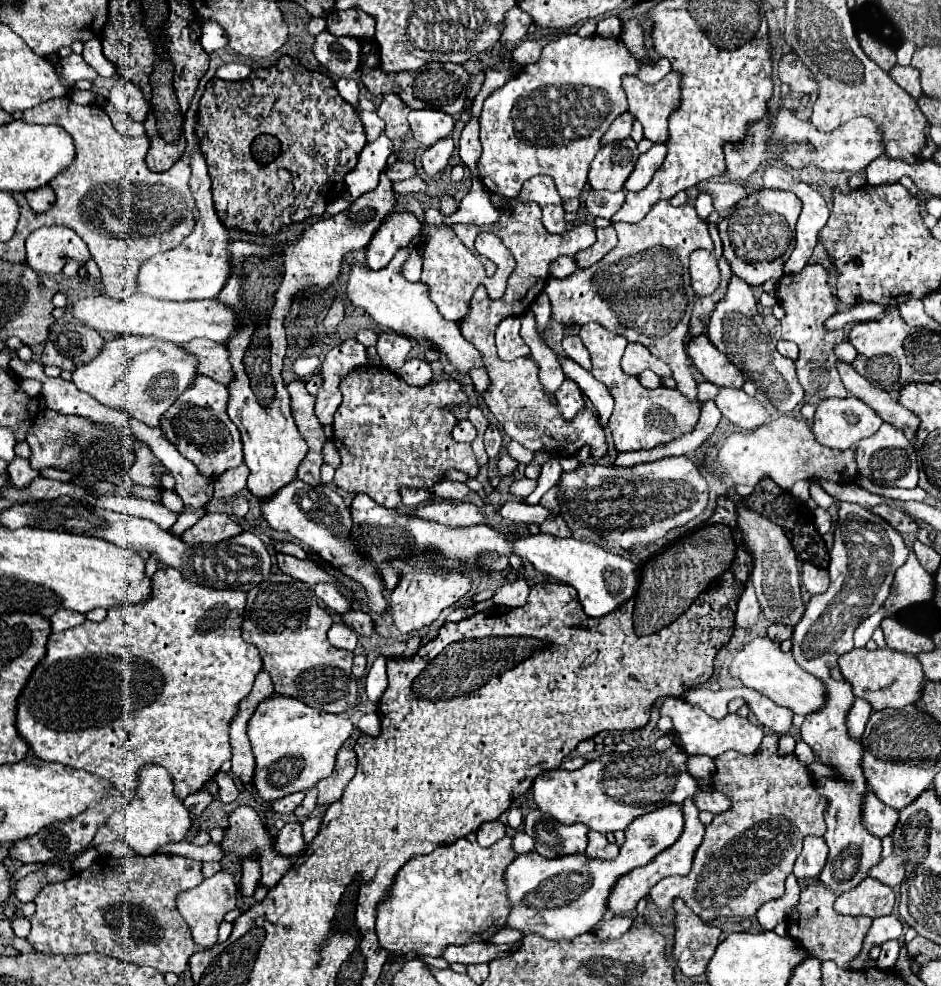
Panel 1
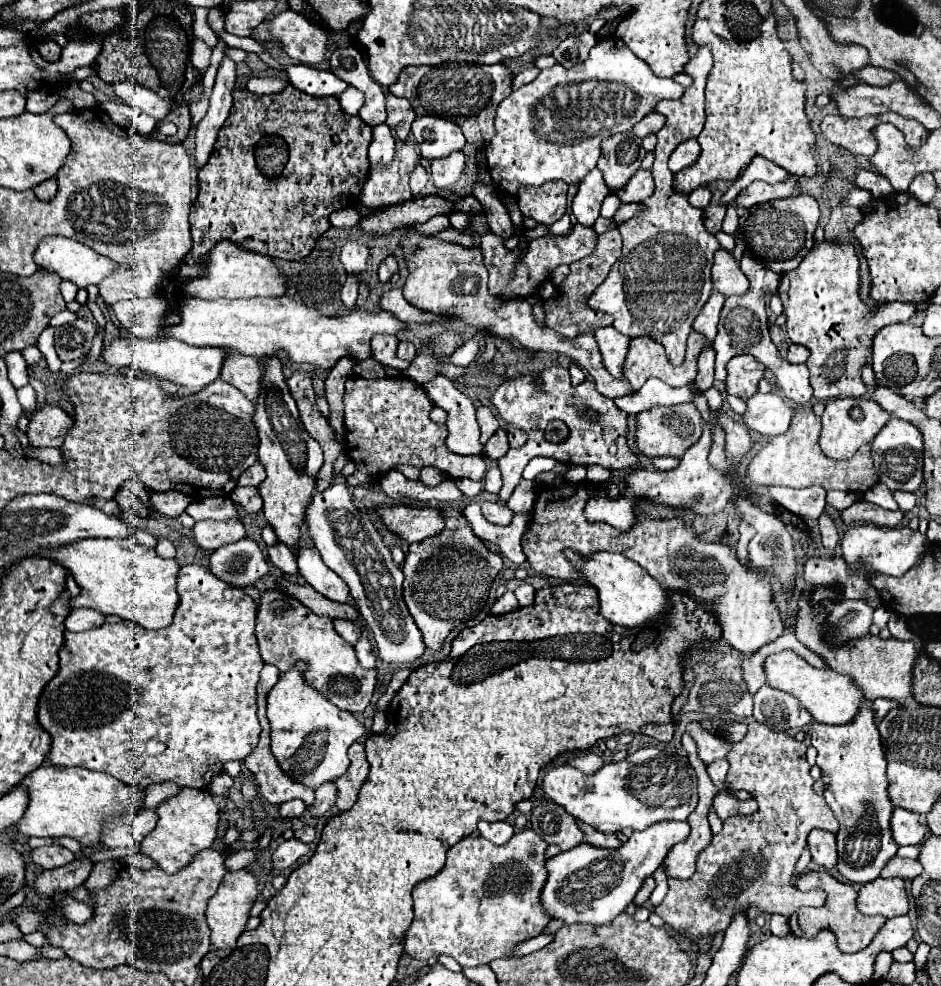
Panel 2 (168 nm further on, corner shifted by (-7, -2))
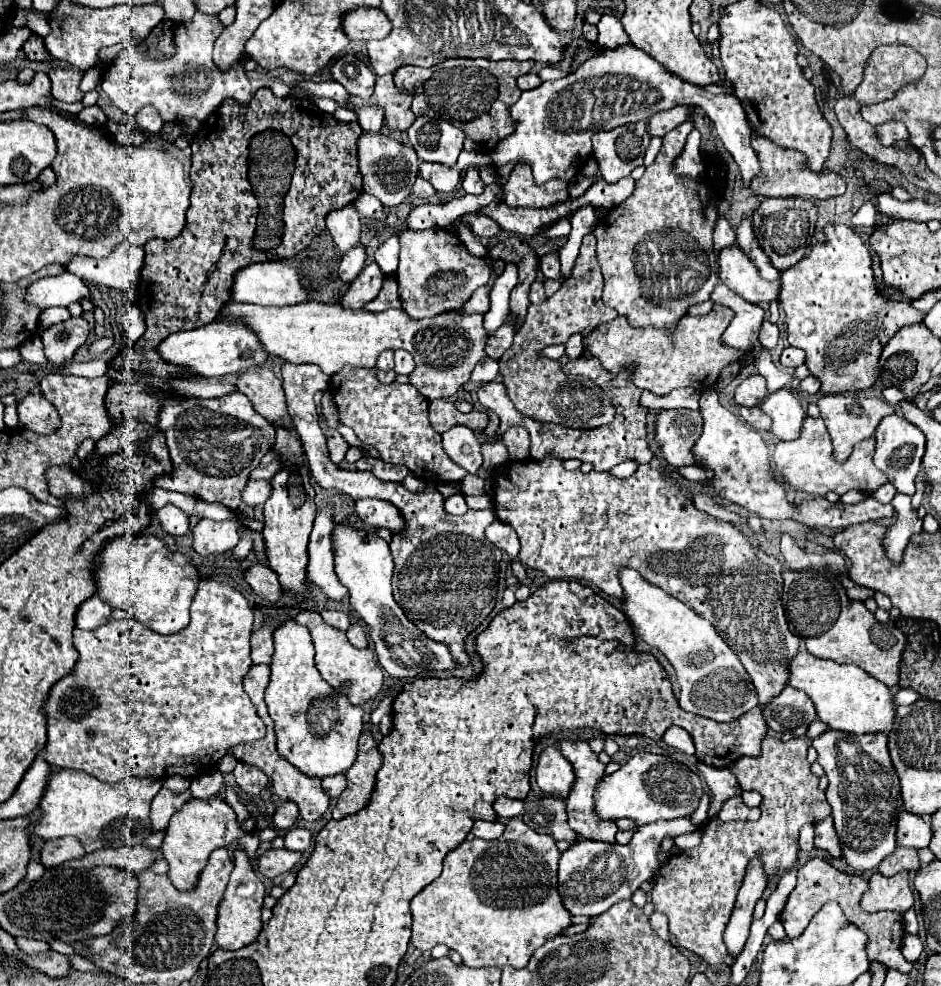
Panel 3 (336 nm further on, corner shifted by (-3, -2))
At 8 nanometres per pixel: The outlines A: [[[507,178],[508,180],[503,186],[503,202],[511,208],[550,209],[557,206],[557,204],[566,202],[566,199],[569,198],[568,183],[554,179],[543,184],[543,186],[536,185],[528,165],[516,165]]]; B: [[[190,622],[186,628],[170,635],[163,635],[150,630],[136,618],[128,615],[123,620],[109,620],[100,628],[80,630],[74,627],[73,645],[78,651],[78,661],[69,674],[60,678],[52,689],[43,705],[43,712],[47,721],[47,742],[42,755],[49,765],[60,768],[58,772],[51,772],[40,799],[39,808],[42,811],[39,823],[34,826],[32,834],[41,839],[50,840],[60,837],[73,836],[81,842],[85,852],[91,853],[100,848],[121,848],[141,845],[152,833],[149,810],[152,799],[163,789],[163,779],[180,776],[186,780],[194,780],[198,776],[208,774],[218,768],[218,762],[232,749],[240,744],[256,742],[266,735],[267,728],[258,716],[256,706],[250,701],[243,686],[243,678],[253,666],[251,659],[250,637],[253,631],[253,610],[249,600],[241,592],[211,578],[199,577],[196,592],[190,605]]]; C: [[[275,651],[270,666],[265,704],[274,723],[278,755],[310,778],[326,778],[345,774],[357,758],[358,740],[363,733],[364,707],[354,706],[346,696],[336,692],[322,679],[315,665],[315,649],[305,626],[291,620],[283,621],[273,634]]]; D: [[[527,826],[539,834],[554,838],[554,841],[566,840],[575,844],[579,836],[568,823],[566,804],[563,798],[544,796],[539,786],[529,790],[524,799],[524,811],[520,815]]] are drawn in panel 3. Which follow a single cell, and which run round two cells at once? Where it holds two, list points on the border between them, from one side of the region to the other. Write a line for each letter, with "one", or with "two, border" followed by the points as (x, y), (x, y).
A: one
B: two, border (60, 769), (80, 769), (108, 782), (120, 781), (129, 776), (156, 777), (162, 781)
C: one
D: one

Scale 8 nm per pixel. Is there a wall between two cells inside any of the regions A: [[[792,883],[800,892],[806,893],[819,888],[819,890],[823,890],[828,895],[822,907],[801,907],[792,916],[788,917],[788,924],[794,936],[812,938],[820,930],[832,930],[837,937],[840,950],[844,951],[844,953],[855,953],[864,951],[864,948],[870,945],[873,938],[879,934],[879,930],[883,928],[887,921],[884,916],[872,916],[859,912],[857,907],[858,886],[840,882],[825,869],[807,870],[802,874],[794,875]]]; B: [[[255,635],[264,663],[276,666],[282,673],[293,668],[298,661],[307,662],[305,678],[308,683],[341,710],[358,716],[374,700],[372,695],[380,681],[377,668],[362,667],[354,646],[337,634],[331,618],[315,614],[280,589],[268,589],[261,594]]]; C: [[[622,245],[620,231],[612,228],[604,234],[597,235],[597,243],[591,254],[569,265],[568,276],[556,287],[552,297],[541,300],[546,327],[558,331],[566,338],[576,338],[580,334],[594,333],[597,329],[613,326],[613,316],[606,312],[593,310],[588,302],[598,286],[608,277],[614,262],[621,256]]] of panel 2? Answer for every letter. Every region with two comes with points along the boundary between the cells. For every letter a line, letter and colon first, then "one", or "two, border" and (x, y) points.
A: one
B: one
C: one

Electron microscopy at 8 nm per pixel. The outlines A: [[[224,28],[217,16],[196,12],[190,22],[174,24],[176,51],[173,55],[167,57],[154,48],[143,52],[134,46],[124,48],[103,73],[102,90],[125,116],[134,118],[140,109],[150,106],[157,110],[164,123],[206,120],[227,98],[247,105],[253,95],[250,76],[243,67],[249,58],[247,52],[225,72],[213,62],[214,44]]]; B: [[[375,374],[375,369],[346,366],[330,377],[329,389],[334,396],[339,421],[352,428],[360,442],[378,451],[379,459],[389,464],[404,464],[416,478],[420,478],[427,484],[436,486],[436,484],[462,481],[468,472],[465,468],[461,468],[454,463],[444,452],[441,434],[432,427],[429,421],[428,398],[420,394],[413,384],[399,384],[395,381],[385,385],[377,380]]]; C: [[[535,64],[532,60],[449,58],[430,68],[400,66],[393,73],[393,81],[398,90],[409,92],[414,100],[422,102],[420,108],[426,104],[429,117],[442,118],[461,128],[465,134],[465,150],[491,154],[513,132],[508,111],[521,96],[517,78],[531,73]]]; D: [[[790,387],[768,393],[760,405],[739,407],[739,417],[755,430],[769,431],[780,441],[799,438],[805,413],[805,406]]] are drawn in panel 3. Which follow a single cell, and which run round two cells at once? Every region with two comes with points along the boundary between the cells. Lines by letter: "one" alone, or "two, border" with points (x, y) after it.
A: one
B: one
C: one
D: two, border (759, 405), (760, 409), (770, 419), (769, 430)

